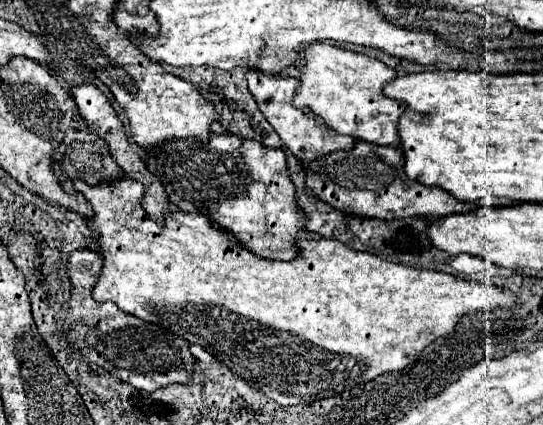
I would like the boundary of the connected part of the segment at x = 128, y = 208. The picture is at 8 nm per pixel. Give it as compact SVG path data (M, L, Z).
M55 164L55 174L59 178L59 182L63 184L63 188L67 192L81 192L85 198L89 198L95 216L87 220L87 226L97 230L101 234L99 238L99 246L101 246L101 254L105 258L103 264L103 272L99 282L95 284L93 290L93 298L97 302L115 302L123 312L133 314L137 318L143 318L147 322L155 322L159 326L167 326L171 332L185 336L191 344L199 344L203 346L207 352L211 352L217 360L225 362L229 366L229 370L233 374L237 374L239 378L243 378L245 382L255 384L257 388L263 388L263 392L273 398L277 404L289 404L289 406L297 406L297 404L315 404L315 402L329 402L331 398L339 396L339 394L351 394L351 390L359 390L359 386L363 386L365 382L375 380L377 376L385 374L385 372L395 372L395 370L403 370L407 366L411 366L413 362L417 362L417 358L421 356L423 348L427 348L429 344L433 344L439 336L447 336L455 330L455 326L461 322L463 316L475 314L477 310L493 310L493 308L511 308L515 304L515 294L511 290L499 288L499 286L487 286L483 282L477 280L461 280L455 278L447 272L439 272L439 270L419 270L419 268L409 268L403 264L393 264L387 260L381 260L379 256L373 256L369 252L359 252L353 250L345 244L341 244L339 240L333 238L319 238L319 240L299 240L299 258L291 260L291 262L277 262L277 260L265 260L259 258L257 254L253 254L251 250L247 250L231 232L227 232L225 228L219 228L211 218L207 218L205 214L183 214L183 212L173 212L167 216L165 226L159 226L157 222L153 222L151 218L147 218L141 200L143 200L143 186L131 178L125 178L121 182L115 182L111 186L89 186L83 180L69 180L63 176L63 168L59 164Z

